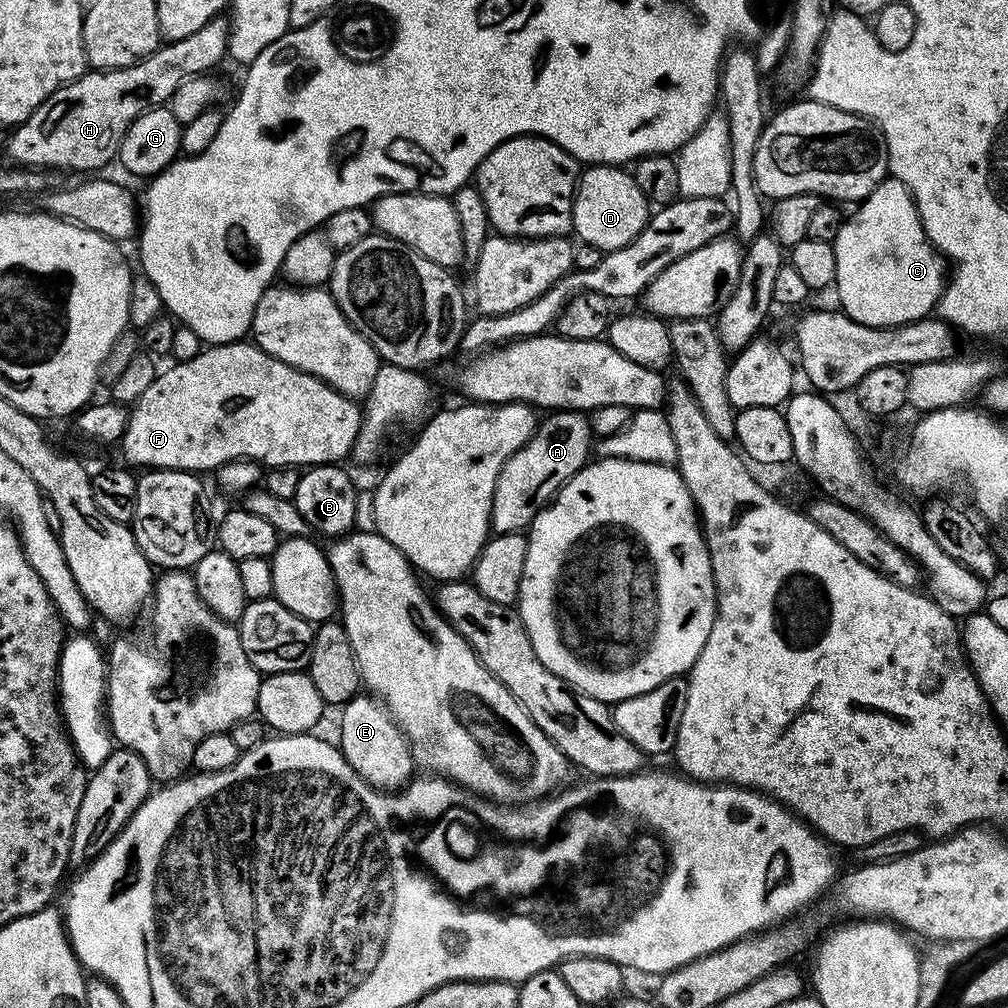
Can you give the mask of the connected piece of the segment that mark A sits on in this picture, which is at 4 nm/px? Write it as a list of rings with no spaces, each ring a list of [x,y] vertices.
[[[563,410],[553,411],[551,414],[539,421],[536,432],[524,445],[515,452],[510,459],[504,463],[498,474],[498,482],[494,486],[492,495],[492,526],[491,531],[499,534],[501,532],[518,532],[527,529],[532,519],[540,513],[559,492],[560,487],[568,479],[579,472],[585,464],[589,463],[588,451],[594,448],[594,433],[589,417],[582,412],[566,412]]]

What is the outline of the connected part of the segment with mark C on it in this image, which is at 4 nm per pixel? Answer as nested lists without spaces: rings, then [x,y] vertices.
[[[886,178],[871,192],[864,200],[859,201],[855,205],[856,213],[853,216],[849,215],[844,221],[842,230],[838,230],[838,238],[834,241],[836,249],[836,282],[834,285],[834,293],[840,299],[839,307],[844,315],[850,317],[854,322],[862,322],[866,326],[874,326],[875,328],[893,328],[899,324],[909,324],[915,320],[923,320],[929,315],[928,312],[937,307],[940,303],[940,296],[944,292],[946,283],[946,261],[936,248],[928,240],[927,234],[924,232],[922,222],[918,218],[918,210],[916,203],[913,202],[911,194],[908,192],[908,187],[900,180]]]

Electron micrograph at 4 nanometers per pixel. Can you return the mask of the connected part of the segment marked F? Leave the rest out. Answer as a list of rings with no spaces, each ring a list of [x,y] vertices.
[[[237,342],[235,344],[214,344],[205,347],[196,357],[189,361],[176,362],[172,364],[173,368],[161,371],[150,382],[146,394],[136,401],[128,417],[128,425],[124,431],[122,447],[124,447],[124,456],[129,460],[127,463],[141,464],[141,469],[155,470],[157,468],[178,468],[182,472],[194,472],[197,474],[211,473],[224,464],[229,464],[235,460],[255,460],[257,464],[265,469],[273,468],[300,468],[301,466],[315,466],[318,464],[335,464],[343,461],[352,451],[355,439],[358,438],[358,432],[361,421],[361,405],[357,401],[351,400],[348,396],[343,396],[336,392],[324,380],[319,380],[317,376],[306,374],[278,358],[263,352],[261,348],[256,347],[252,342]]]

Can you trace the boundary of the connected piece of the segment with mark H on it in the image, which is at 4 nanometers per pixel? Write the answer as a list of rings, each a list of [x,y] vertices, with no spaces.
[[[221,14],[214,17],[210,22],[206,22],[206,26],[202,26],[202,30],[198,30],[194,34],[188,35],[186,38],[178,38],[177,40],[169,40],[161,43],[160,47],[156,49],[154,54],[150,54],[146,58],[142,58],[134,66],[126,66],[125,68],[106,68],[103,70],[88,70],[83,76],[79,76],[77,80],[71,80],[68,84],[64,84],[54,94],[50,94],[50,98],[46,98],[46,102],[42,102],[30,114],[30,118],[26,118],[21,124],[15,125],[11,129],[12,137],[8,140],[8,156],[7,159],[13,165],[23,166],[26,168],[42,168],[45,170],[57,170],[56,168],[65,168],[68,172],[90,172],[92,174],[95,168],[104,168],[111,160],[117,159],[120,143],[126,134],[126,130],[130,130],[130,126],[138,117],[144,112],[149,112],[151,108],[159,108],[167,105],[171,101],[172,96],[178,90],[178,86],[182,86],[182,82],[186,82],[195,76],[202,76],[211,73],[212,67],[219,62],[220,59],[225,59],[228,56],[228,29],[230,27],[230,20],[227,15]]]

